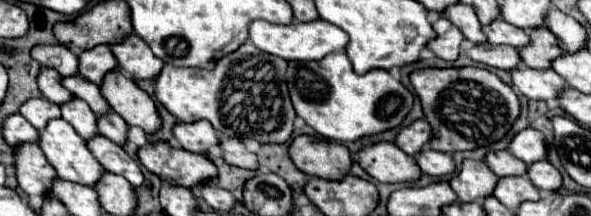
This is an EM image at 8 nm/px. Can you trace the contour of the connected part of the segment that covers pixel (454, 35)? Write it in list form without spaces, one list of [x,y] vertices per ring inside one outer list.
[[[446,16],[438,18],[438,22],[434,24],[434,32],[438,34],[438,38],[434,38],[434,42],[430,42],[428,48],[438,58],[454,62],[462,52],[462,42],[466,40],[464,34]]]

